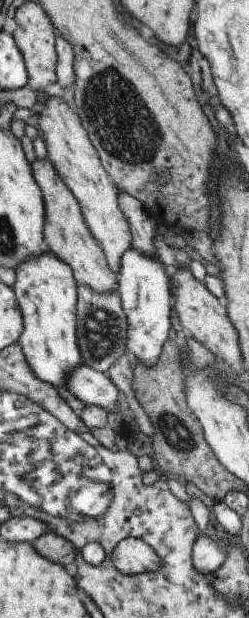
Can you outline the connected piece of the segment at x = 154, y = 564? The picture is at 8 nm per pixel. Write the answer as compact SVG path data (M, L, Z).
M133 537L122 540L111 558L116 569L124 575L156 571L161 566L156 552L146 542Z

